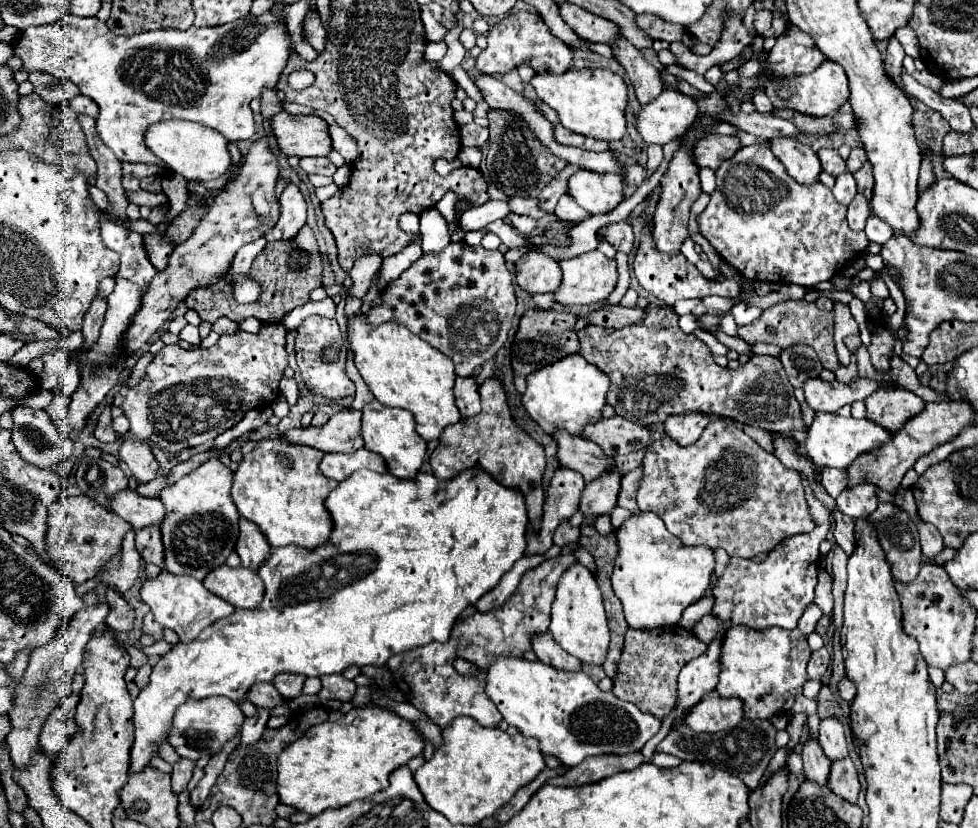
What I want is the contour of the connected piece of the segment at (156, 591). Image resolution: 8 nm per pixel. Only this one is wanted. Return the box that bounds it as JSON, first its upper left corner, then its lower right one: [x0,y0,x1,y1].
[141,569,235,643]

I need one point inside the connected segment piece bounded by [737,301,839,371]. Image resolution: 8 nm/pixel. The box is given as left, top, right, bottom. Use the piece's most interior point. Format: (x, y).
(790, 322)

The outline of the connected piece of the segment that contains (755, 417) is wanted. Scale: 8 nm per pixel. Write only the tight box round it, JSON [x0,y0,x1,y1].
[579,305,807,435]

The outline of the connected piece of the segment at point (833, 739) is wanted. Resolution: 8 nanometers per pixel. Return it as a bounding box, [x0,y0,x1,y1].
[819,717,847,761]

